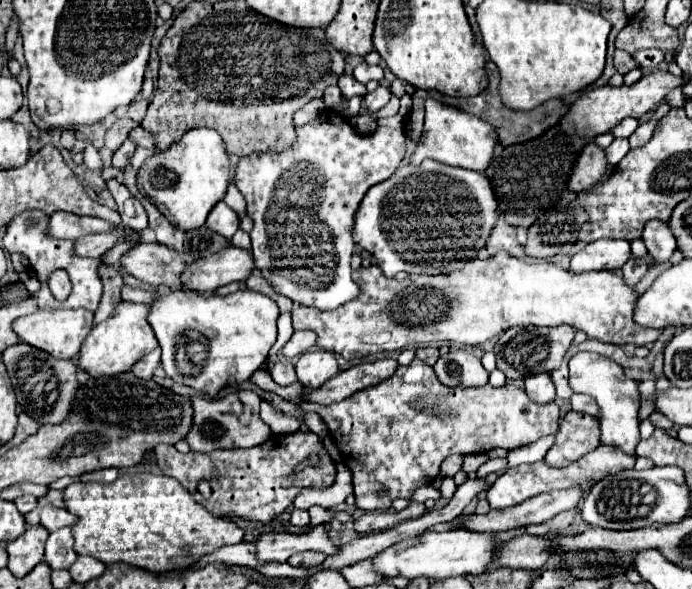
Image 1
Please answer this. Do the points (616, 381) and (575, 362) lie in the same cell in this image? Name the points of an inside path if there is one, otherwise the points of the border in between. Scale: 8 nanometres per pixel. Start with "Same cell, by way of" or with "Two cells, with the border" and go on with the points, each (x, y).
Same cell, by way of (596, 379)

